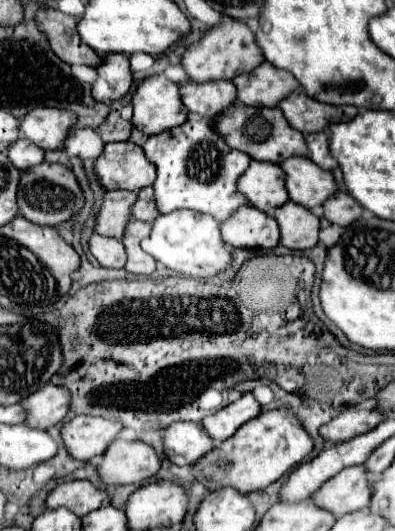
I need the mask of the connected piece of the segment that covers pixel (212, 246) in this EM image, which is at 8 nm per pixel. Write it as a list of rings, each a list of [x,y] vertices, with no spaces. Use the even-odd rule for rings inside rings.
[[[178,209],[168,215],[158,215],[152,221],[150,235],[142,241],[142,249],[152,255],[164,267],[186,277],[212,277],[224,271],[230,263],[230,253],[220,237],[220,225],[216,219],[204,213]]]

